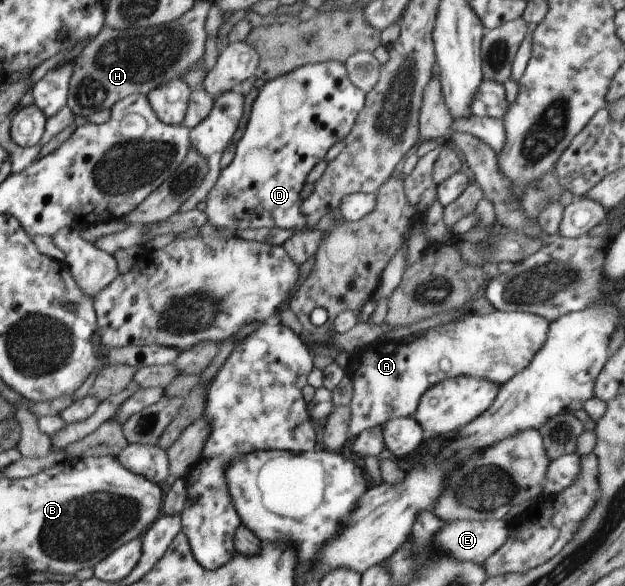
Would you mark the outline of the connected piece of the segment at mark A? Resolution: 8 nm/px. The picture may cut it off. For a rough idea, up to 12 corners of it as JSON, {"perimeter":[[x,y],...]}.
{"perimeter":[[470,314],[350,355],[348,438],[411,417],[457,376],[499,387],[551,323]]}

